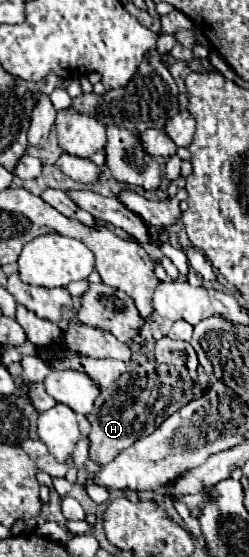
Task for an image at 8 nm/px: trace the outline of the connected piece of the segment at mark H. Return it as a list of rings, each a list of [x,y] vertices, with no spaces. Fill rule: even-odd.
[[[145,362],[119,376],[107,390],[95,400],[93,412],[87,416],[91,422],[89,434],[89,458],[97,466],[109,464],[121,450],[129,448],[137,440],[155,432],[155,428],[177,412],[187,402],[199,398],[205,392],[207,380],[197,372],[191,374],[185,366],[167,366],[157,362]]]

